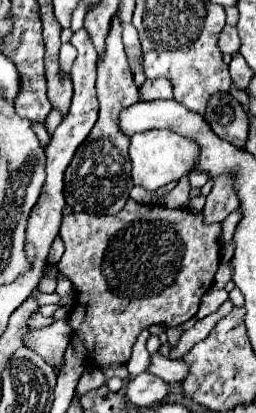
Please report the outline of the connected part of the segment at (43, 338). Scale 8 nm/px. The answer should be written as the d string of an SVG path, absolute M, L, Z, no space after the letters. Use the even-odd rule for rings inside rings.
M57 320L49 328L31 330L31 334L27 334L25 346L37 352L47 364L51 364L57 372L60 372L65 363L64 353L69 344L69 336L71 330L67 320Z

